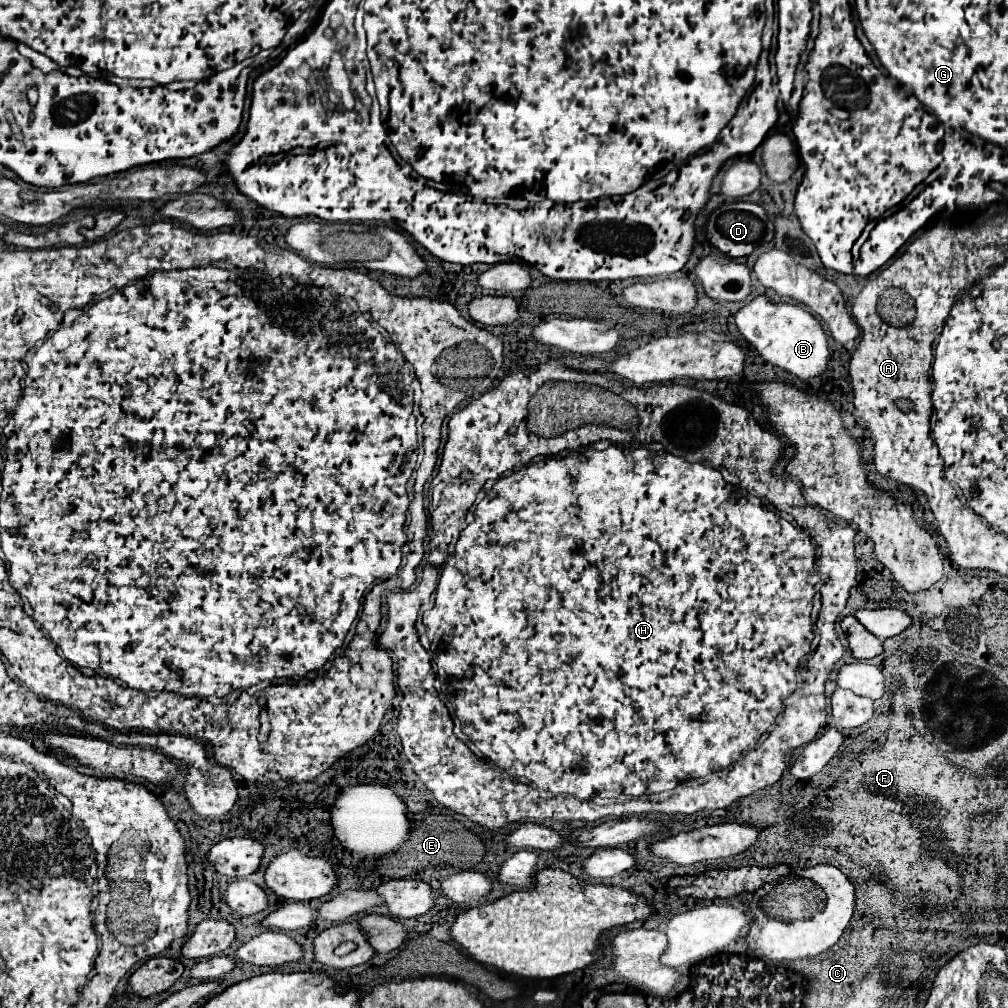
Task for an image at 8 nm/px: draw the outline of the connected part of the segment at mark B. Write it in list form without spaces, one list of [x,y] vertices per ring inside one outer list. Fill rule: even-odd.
[[[758,296],[736,314],[736,326],[766,362],[790,372],[800,382],[810,382],[812,378],[824,374],[828,364],[826,332],[802,306],[772,302],[768,296]]]

